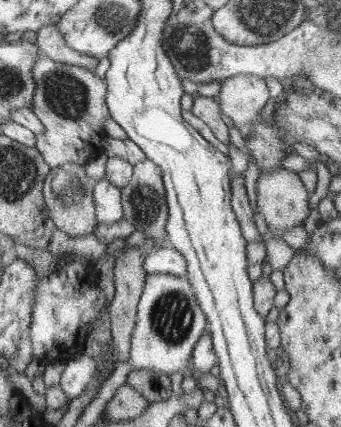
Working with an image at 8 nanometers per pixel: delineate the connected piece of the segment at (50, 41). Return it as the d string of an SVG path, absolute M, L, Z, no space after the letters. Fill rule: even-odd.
M42 26L36 32L35 44L42 56L65 65L87 68L93 72L98 61L96 58L78 54L69 46L66 46L62 35L57 30L57 26Z

